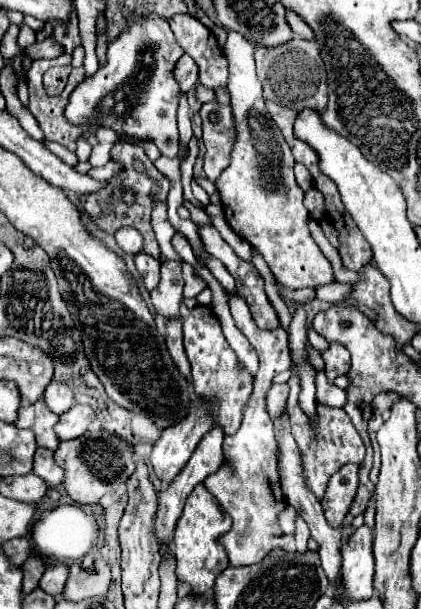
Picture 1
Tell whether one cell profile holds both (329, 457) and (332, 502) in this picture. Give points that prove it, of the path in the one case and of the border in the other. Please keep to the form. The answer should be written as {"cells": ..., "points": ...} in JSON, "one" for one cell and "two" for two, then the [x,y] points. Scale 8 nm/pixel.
{"cells":"two","points":[[321,499],[324,497],[328,482],[331,480],[332,474],[335,474],[342,466],[348,465],[349,463],[359,465]]}

